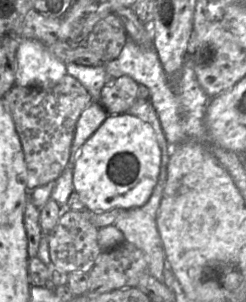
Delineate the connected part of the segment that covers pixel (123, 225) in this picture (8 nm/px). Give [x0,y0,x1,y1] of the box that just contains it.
[112,179,170,283]

